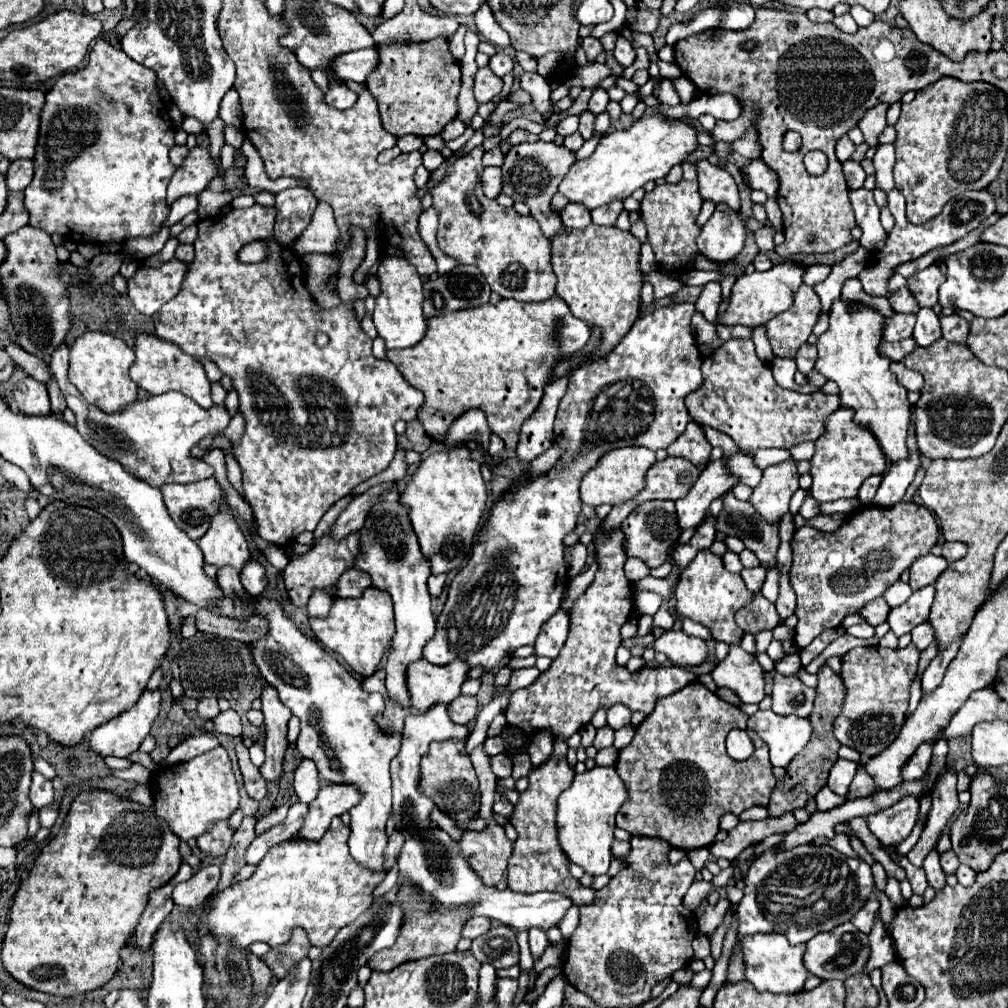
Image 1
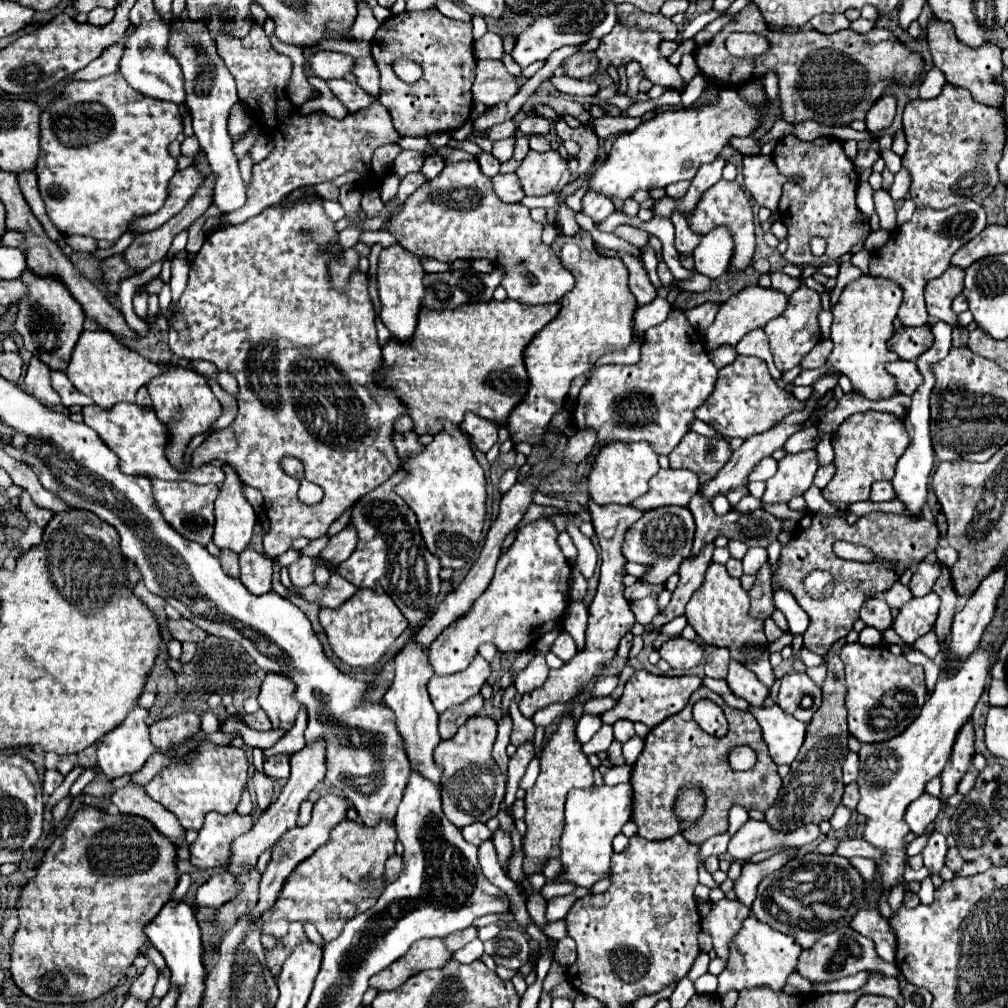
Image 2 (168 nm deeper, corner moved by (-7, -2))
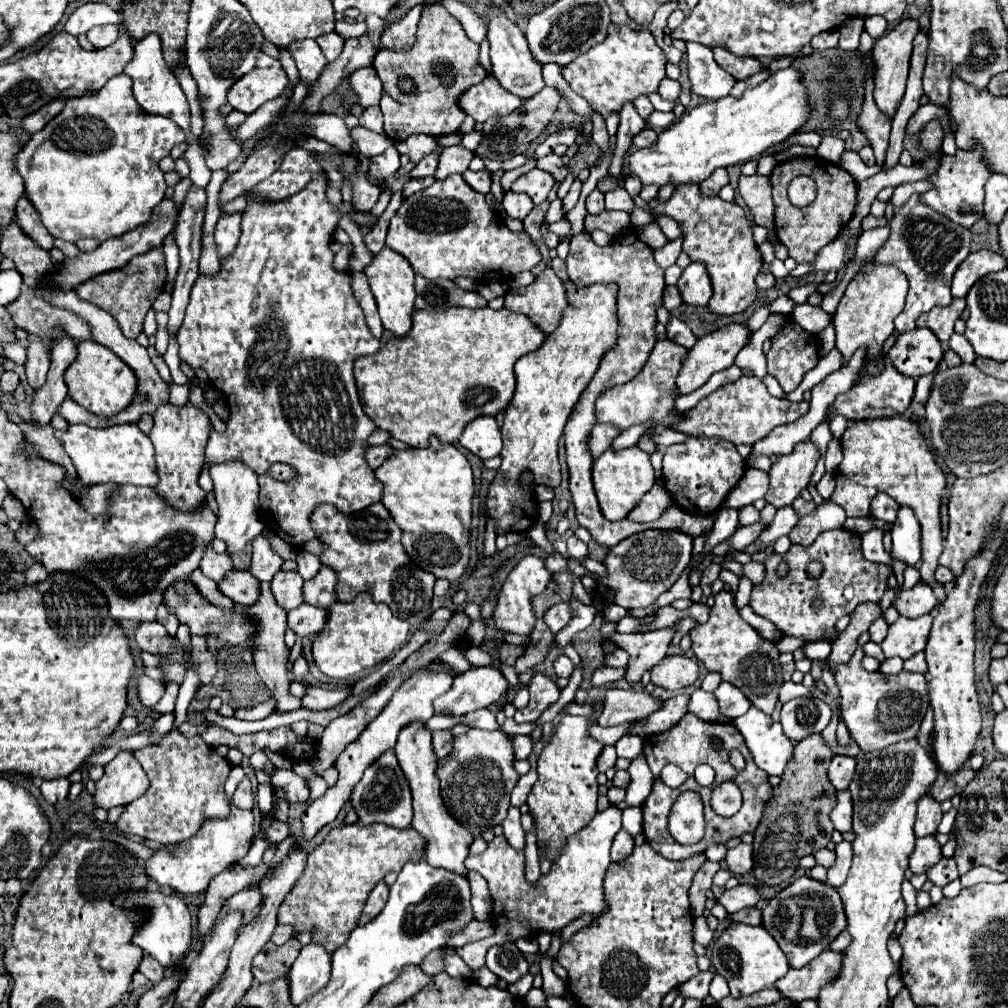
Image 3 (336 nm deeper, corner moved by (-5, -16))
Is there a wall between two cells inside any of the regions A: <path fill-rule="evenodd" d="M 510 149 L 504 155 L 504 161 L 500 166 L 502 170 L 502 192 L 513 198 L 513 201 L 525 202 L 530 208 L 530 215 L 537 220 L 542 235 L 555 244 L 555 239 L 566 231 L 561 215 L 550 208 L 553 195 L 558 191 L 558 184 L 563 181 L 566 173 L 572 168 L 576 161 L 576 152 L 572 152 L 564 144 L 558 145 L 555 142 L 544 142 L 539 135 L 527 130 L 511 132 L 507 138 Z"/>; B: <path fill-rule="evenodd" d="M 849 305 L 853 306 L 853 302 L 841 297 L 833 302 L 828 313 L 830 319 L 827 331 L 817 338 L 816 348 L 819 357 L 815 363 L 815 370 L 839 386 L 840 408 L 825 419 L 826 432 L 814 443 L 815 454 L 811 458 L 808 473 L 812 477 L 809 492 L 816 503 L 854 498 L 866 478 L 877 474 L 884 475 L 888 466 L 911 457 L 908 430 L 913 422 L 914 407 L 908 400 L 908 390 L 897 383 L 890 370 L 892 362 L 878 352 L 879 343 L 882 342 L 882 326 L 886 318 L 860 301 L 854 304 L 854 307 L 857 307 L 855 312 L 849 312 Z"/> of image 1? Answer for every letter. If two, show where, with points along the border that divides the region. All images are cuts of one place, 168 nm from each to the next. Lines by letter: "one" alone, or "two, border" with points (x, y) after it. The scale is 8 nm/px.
A: two, border (539, 140), (516, 143), (510, 146)
B: two, border (840, 407), (848, 408), (853, 413), (852, 419), (872, 433), (889, 465)

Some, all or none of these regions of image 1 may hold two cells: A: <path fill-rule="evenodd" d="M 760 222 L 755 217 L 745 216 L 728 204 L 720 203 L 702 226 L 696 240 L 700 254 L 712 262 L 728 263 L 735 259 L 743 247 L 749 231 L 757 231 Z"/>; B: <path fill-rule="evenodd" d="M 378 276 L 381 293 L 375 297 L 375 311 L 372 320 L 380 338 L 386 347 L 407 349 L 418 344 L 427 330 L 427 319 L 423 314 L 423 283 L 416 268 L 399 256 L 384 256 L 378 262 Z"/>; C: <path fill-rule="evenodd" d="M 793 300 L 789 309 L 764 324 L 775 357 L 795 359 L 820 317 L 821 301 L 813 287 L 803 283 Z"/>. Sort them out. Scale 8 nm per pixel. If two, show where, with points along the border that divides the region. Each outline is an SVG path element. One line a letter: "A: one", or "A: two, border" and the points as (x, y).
A: one
B: one
C: one

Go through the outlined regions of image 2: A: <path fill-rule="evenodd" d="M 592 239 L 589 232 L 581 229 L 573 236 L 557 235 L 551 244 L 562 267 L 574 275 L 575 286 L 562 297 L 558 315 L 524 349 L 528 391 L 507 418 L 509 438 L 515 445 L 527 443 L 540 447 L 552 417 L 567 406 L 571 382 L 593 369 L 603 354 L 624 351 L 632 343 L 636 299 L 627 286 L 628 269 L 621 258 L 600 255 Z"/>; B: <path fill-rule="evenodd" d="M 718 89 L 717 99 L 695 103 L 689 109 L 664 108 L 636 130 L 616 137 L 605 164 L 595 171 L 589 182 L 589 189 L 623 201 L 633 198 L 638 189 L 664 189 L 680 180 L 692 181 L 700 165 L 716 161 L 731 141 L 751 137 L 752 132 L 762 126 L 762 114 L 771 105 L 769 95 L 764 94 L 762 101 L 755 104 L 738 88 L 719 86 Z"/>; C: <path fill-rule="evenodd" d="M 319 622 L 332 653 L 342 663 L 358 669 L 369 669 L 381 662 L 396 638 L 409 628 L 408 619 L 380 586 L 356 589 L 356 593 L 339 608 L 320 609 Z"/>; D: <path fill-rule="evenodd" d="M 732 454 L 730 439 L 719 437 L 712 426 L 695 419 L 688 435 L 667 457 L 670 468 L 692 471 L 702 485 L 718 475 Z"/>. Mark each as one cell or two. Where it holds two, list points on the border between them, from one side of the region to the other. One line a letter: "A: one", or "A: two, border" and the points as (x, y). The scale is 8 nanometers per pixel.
A: one
B: one
C: one
D: two, border (689, 431), (695, 431), (708, 437), (718, 437)

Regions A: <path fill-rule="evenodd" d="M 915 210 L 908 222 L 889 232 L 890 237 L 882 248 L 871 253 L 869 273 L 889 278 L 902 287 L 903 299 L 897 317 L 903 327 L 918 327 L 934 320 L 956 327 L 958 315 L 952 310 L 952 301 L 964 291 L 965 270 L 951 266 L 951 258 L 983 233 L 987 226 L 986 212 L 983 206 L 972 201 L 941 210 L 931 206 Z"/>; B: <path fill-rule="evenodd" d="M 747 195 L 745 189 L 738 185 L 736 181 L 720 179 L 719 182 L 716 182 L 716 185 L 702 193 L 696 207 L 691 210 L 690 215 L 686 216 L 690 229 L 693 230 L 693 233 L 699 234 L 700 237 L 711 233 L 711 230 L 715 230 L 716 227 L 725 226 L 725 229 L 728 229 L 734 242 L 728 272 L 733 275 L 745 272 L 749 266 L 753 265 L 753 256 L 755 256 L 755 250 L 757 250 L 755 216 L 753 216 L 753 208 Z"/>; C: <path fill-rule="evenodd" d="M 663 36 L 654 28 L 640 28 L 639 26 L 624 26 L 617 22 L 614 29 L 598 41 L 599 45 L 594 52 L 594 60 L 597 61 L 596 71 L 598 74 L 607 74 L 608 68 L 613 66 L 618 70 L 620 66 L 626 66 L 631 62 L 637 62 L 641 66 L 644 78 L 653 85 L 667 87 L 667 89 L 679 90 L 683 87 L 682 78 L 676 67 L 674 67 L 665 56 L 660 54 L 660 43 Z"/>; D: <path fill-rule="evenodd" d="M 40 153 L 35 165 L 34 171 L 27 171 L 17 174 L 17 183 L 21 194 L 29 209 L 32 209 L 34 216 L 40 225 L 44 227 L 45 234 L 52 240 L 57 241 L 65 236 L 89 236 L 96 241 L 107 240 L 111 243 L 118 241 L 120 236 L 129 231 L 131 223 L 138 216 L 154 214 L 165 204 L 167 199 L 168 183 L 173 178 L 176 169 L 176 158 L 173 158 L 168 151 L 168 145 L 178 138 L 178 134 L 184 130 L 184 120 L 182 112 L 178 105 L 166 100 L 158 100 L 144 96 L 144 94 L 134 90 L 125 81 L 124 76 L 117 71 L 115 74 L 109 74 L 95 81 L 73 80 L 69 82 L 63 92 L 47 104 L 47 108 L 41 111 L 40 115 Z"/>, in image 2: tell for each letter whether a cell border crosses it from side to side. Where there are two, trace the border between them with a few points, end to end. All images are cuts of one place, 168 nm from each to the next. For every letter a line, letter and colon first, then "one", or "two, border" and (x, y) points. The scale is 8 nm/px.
A: two, border (950, 266), (938, 277), (931, 279), (924, 288), (924, 305), (931, 320)
B: one
C: one
D: two, border (34, 171), (37, 178), (38, 191), (47, 216), (63, 235)

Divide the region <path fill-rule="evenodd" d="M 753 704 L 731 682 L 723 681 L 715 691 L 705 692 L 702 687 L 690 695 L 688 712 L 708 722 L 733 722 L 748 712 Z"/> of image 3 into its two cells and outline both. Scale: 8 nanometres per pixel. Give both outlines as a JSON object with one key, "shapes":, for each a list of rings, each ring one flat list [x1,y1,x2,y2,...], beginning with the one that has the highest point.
{"shapes":[[[723,681,713,692,718,700,719,711,723,716,727,716,728,721,733,722,738,716,743,716,753,706,750,700,740,689,734,687,731,682]],[[702,687,694,690,690,695,688,712,708,722,728,722,727,716,719,711,718,700,712,692,705,692]]]}

